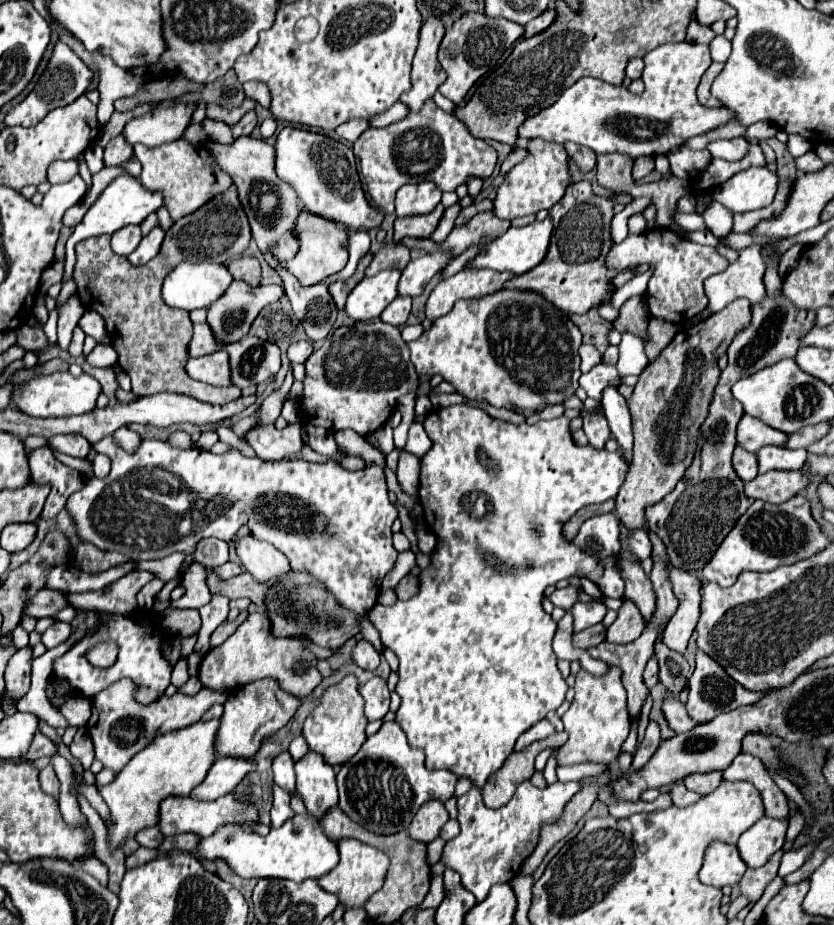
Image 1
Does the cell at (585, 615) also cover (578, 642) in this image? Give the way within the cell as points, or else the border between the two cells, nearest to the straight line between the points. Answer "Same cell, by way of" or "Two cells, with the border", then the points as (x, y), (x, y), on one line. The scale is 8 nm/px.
Two cells, with the border (574, 632), (581, 632), (581, 630), (584, 630), (585, 628), (590, 628), (591, 626), (594, 626), (595, 624), (598, 624), (599, 622), (603, 621)

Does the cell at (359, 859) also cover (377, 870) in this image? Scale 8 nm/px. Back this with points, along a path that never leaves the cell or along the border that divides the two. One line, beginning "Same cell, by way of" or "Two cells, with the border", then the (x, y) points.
Same cell, by way of (368, 861)

